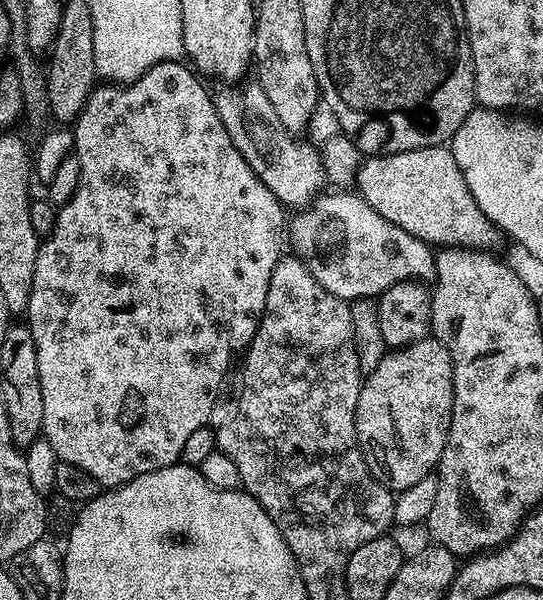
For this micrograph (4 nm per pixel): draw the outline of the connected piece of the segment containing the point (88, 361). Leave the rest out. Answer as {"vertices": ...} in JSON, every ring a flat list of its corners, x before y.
{"vertices":[[183,61,159,62,157,66,150,68,138,80,127,84,100,84,93,89,92,95,86,100,79,118,74,123,76,135,74,152,82,164,82,176,78,180,78,188,74,192,74,196,70,196,66,205,57,209,54,232,50,232,50,236,41,241,38,260,34,264,34,284,30,292,30,304,26,311,26,325,34,336,34,348,38,352,38,380,42,384,42,424,44,425,42,436,47,439,50,448,54,448,56,457,61,462,74,464,78,468,82,468,82,472,90,472,90,476,94,476,94,480,98,480,98,484,102,488,115,488,142,476,146,472,154,472,158,468,177,465,180,462,180,453,187,438,193,432,198,432,198,428,208,426,211,423,212,409,216,406,216,393,224,386,224,377,227,376,228,369,232,366,232,357,236,353,239,355,241,352,247,351,252,337,260,326,260,318,266,308,266,292,270,288,270,276,286,250,285,207,280,205,274,192,270,192,270,188,266,188,266,184,262,184,262,180,258,180,254,168,250,168,250,164,246,164,242,152,238,152,238,148,234,148,234,140,230,140,230,136,216,111,213,95,210,90,208,94,207,88,200,81,202,81,201,75,191,65,185,64]]}

